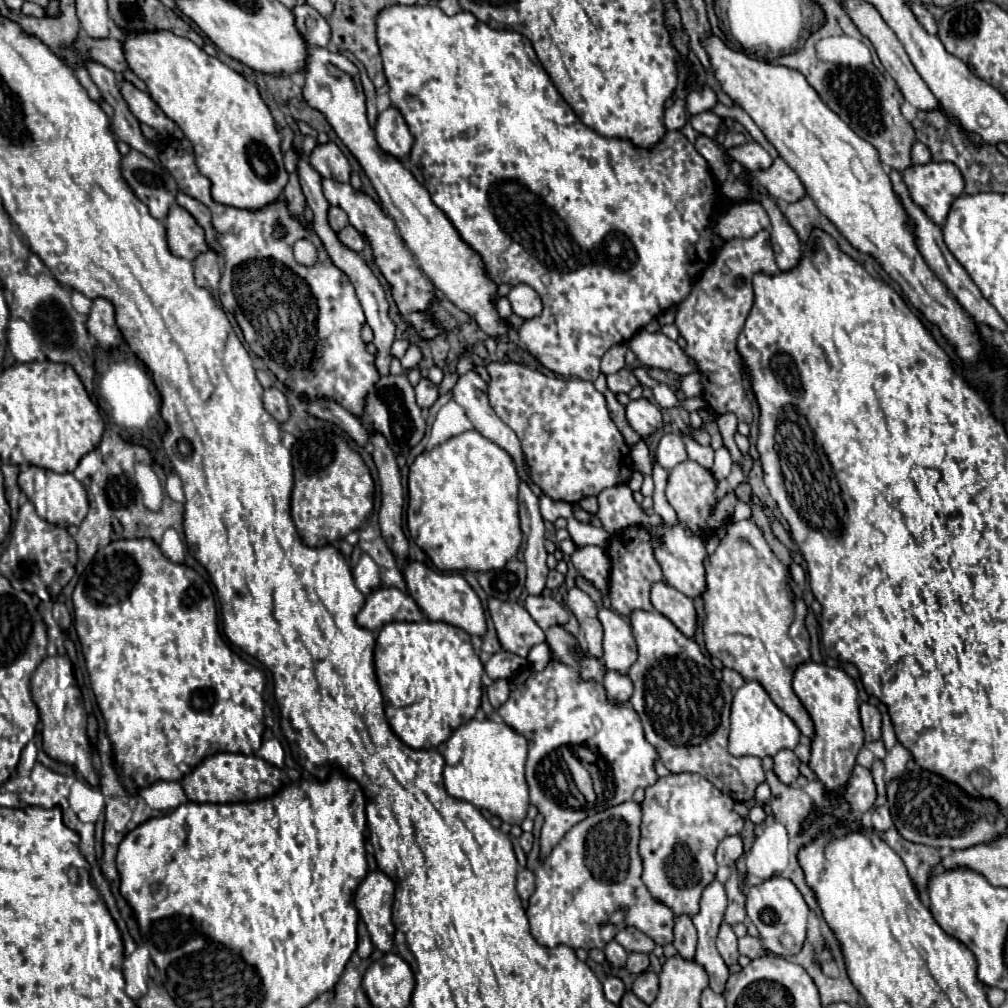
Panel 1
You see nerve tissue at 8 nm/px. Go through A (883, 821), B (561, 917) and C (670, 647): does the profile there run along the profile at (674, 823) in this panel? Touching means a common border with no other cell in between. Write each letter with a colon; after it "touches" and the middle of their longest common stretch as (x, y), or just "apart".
A: apart
B: touches (642, 868)
C: touches (708, 780)

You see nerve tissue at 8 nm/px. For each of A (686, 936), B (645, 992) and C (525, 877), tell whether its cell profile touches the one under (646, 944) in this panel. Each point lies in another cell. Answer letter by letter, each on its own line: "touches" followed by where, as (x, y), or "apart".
A: apart
B: apart
C: apart

